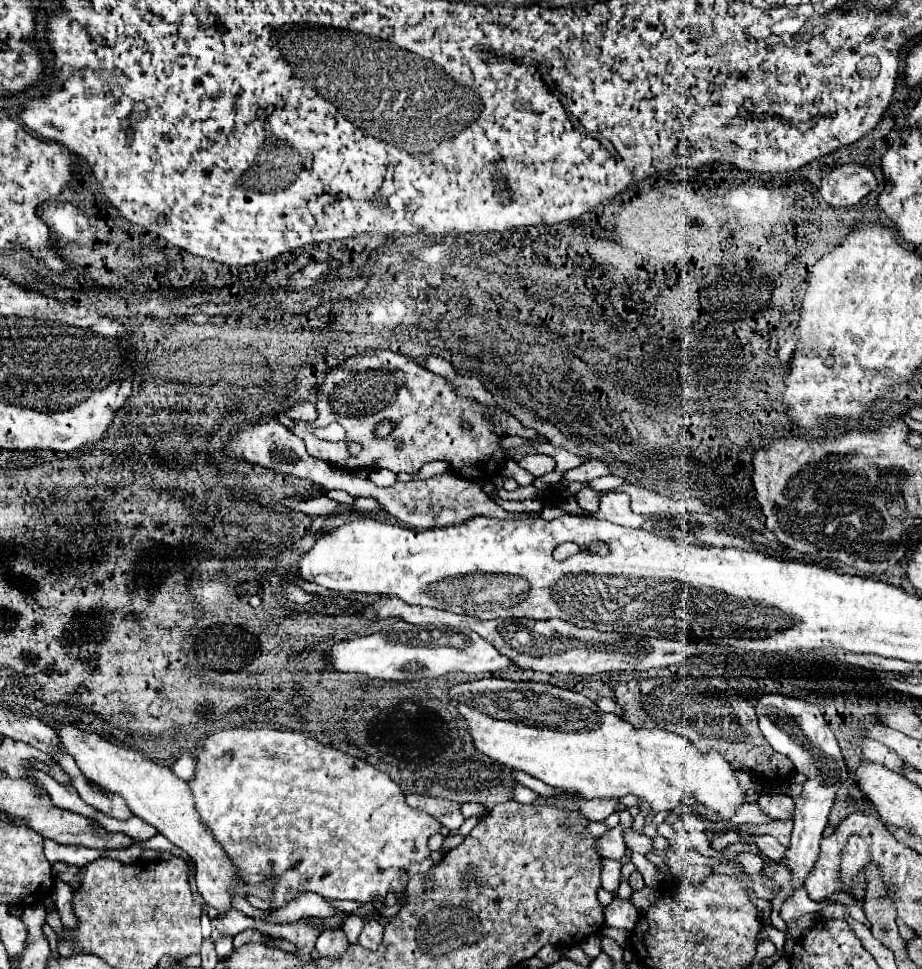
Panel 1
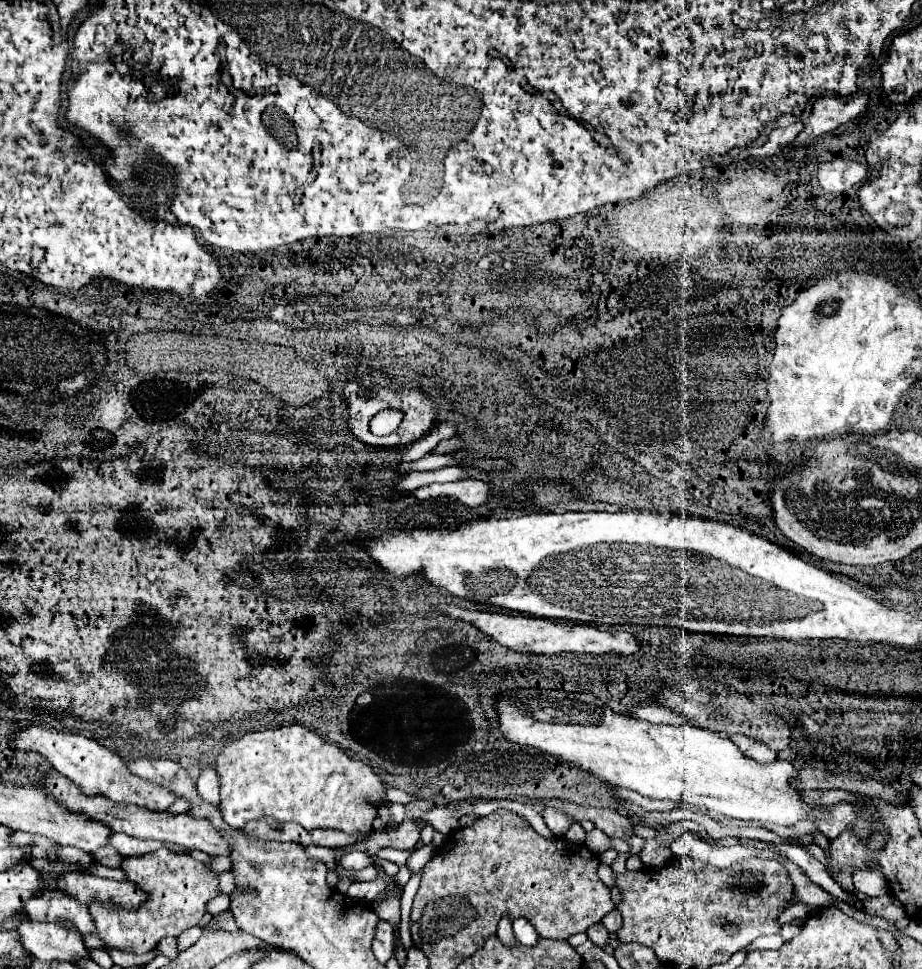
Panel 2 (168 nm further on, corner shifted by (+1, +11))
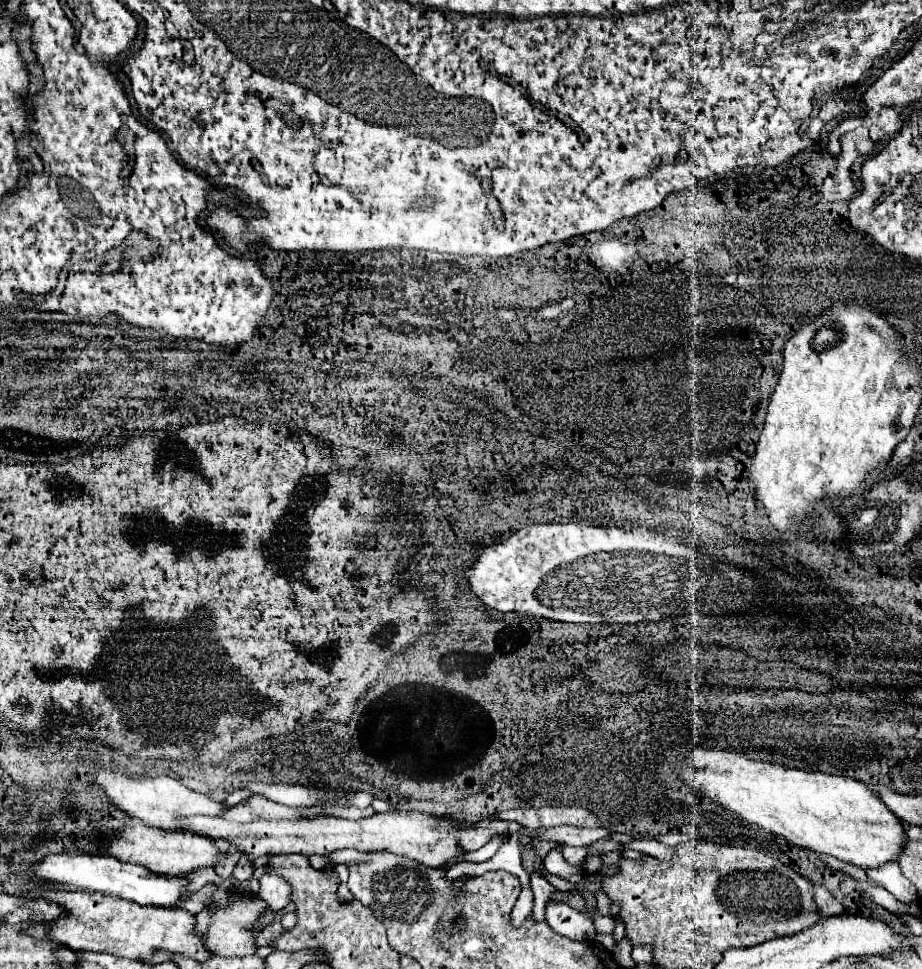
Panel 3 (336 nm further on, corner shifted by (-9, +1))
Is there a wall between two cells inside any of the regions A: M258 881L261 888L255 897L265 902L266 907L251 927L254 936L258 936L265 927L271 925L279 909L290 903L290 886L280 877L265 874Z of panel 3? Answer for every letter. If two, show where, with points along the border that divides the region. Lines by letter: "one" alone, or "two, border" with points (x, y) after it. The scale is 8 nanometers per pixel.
A: one

